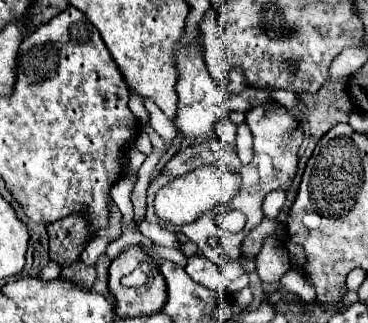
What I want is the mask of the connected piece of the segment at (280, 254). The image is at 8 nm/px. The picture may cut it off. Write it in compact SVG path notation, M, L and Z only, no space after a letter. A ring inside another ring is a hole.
M269 237L265 241L265 245L259 251L259 255L255 257L255 261L257 261L257 275L267 285L277 283L291 269L287 251L279 245L279 241L275 237Z

